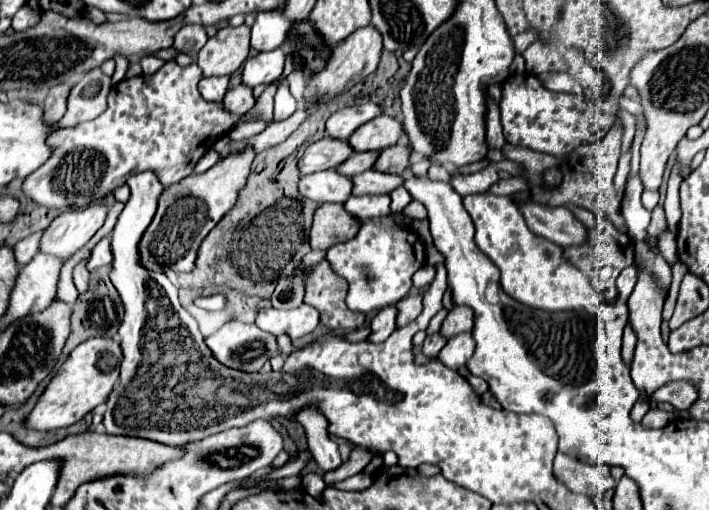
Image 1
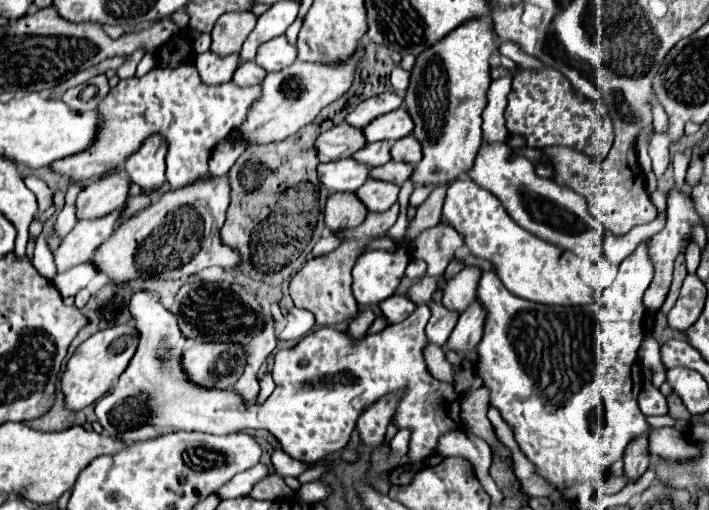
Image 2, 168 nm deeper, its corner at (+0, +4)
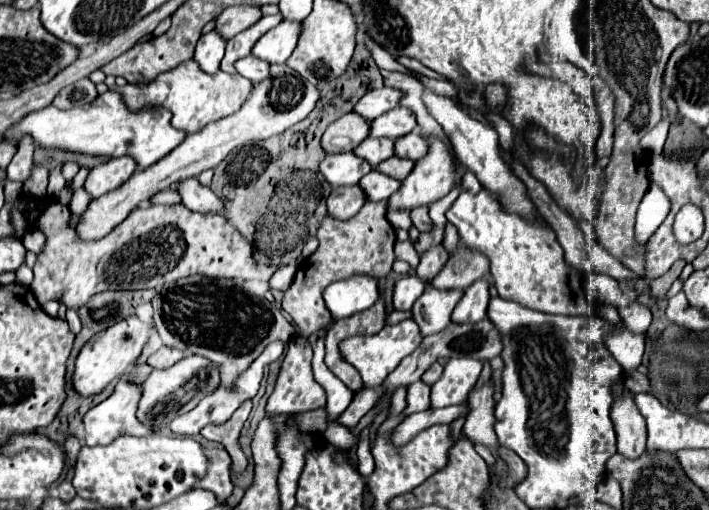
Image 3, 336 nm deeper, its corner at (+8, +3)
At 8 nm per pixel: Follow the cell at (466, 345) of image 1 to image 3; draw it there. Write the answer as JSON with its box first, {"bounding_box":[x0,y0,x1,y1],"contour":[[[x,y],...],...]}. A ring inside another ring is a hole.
{"bounding_box":[452,277,490,325],"contour":[[[482,277],[480,281],[472,283],[466,291],[464,297],[460,299],[460,303],[456,305],[454,313],[452,313],[452,321],[458,325],[466,325],[466,323],[478,323],[486,317],[486,309],[488,309],[488,293],[490,287],[490,279]]]}

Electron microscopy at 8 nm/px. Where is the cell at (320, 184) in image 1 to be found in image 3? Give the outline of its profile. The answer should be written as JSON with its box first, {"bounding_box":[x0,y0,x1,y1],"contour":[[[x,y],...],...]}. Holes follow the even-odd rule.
{"bounding_box":[320,153,372,187],"contour":[[[338,153],[326,155],[320,163],[320,173],[332,187],[356,185],[372,167],[368,161],[356,157],[354,153]]]}

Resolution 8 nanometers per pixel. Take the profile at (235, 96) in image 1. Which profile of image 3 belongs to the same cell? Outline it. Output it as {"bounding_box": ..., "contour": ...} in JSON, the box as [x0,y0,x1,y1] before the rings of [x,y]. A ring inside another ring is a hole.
{"bounding_box":[234,55,270,83],"contour":[[[252,55],[236,61],[234,67],[236,67],[236,71],[238,71],[242,77],[250,79],[252,83],[258,83],[258,81],[262,81],[262,79],[266,79],[266,77],[270,75],[270,73],[268,73],[268,67],[270,67],[270,65],[268,65],[266,61],[260,61],[260,59],[252,57]]]}

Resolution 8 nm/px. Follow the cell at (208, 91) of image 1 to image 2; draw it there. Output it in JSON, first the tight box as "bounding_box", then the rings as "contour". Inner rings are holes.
{"bounding_box":[194,50,238,84],"contour":[[[208,50],[208,52],[196,56],[194,66],[198,68],[200,78],[206,84],[224,84],[224,82],[232,80],[232,74],[238,66],[238,56],[236,54],[218,56],[216,52]]]}

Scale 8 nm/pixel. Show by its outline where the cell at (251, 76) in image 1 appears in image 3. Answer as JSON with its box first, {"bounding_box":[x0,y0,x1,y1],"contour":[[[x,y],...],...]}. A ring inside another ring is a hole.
{"bounding_box":[252,21,300,63],"contour":[[[282,21],[278,27],[270,29],[256,41],[256,45],[252,47],[252,55],[268,63],[286,63],[286,59],[292,55],[296,47],[298,33],[300,23]]]}

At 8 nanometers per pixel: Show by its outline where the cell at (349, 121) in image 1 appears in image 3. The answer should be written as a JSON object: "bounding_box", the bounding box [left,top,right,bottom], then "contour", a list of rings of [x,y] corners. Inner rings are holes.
{"bounding_box":[354,87,402,121],"contour":[[[380,87],[380,89],[372,89],[368,91],[354,107],[354,113],[358,113],[360,117],[364,117],[364,121],[374,121],[376,117],[380,117],[382,113],[398,107],[402,93],[398,89],[392,87]]]}

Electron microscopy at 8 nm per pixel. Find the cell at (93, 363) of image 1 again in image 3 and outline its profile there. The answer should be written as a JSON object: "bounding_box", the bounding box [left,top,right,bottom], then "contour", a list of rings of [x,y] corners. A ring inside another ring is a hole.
{"bounding_box":[72,317,152,397],"contour":[[[138,317],[122,319],[114,325],[110,325],[108,329],[96,333],[96,337],[92,337],[80,349],[80,353],[74,361],[74,375],[72,375],[74,391],[80,397],[90,397],[90,395],[100,393],[112,379],[120,377],[122,373],[126,373],[130,369],[130,365],[138,359],[144,345],[148,343],[150,335],[152,335],[152,325],[142,323]]]}

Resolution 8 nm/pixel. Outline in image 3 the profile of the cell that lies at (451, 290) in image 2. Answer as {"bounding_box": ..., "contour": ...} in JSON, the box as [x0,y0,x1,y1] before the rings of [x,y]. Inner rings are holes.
{"bounding_box":[432,247,490,289],"contour":[[[458,247],[458,251],[451,255],[444,269],[434,277],[432,287],[436,289],[468,289],[474,281],[484,277],[490,271],[490,263],[482,253],[468,251],[466,247]]]}

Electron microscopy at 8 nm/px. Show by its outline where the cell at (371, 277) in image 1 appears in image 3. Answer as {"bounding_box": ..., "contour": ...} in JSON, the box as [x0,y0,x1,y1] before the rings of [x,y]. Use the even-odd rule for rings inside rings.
{"bounding_box":[324,275,378,319],"contour":[[[352,275],[332,283],[324,291],[324,301],[334,319],[350,317],[378,301],[378,279],[372,275]]]}

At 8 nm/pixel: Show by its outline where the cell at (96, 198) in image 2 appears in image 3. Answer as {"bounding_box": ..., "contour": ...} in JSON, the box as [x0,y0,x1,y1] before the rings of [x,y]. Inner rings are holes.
{"bounding_box":[84,157,136,199],"contour":[[[118,157],[110,159],[98,167],[94,167],[84,183],[84,189],[92,199],[98,199],[114,189],[118,189],[122,183],[126,183],[132,173],[136,171],[136,163],[132,157]]]}

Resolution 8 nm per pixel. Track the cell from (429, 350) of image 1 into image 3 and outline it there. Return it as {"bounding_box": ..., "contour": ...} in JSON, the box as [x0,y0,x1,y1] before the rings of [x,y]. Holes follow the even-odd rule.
{"bounding_box":[412,285,462,337],"contour":[[[432,285],[426,287],[426,291],[416,299],[412,307],[412,319],[418,323],[422,337],[440,333],[452,323],[450,315],[458,305],[460,297],[462,297],[462,291],[456,291],[456,289],[438,291]]]}

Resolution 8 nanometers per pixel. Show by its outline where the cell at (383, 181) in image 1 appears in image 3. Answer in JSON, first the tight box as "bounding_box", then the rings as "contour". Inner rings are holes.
{"bounding_box":[376,157,414,181],"contour":[[[390,157],[390,159],[382,161],[382,163],[376,167],[376,171],[384,173],[384,175],[388,175],[388,177],[396,177],[398,181],[402,181],[402,179],[408,177],[408,173],[412,171],[412,167],[414,167],[414,161],[410,161],[410,159]]]}

